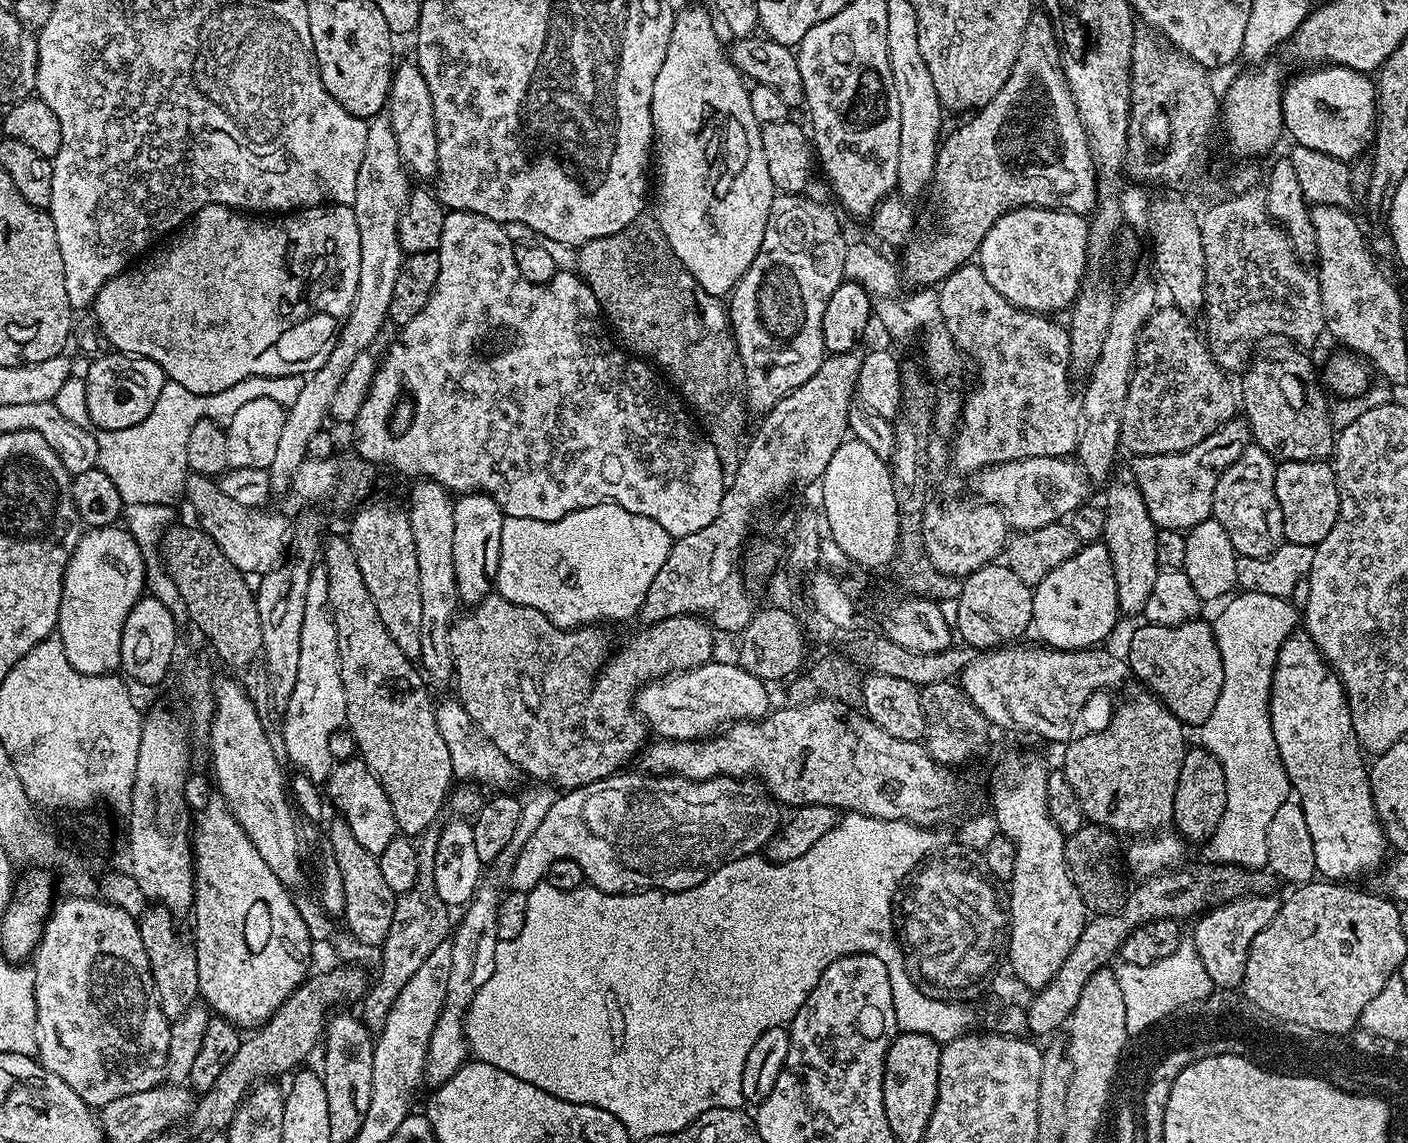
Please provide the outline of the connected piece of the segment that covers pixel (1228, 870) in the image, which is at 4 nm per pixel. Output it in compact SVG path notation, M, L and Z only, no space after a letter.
M1203 862L1204 864L1192 864L1189 868L1185 866L1177 867L1175 870L1169 870L1160 873L1159 876L1150 876L1139 881L1140 884L1136 889L1127 893L1127 900L1120 911L1115 915L1093 915L1087 921L1082 930L1082 934L1078 938L1078 942L1074 942L1074 950L1070 950L1070 954L1066 954L1066 962L1062 962L1062 966L1058 966L1058 974L1054 974L1054 978L1050 978L1050 982L1046 982L1044 988L1039 989L1035 993L1036 996L1029 1004L1026 1004L1026 1015L1028 1018L1027 1031L1033 1037L1048 1036L1055 1028L1060 1029L1067 1025L1072 1011L1081 997L1083 984L1088 978L1100 968L1111 965L1112 956L1119 953L1122 942L1136 929L1151 920L1179 920L1187 921L1187 916L1191 918L1199 917L1201 914L1213 909L1217 904L1229 904L1232 900L1237 900L1243 896L1251 896L1253 894L1264 894L1269 891L1268 876L1269 873L1264 870L1253 870L1251 868L1239 868L1233 864L1213 864L1211 862Z

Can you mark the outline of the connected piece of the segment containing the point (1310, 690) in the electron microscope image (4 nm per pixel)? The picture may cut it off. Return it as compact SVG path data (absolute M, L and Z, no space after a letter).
M1307 634L1289 636L1280 648L1272 675L1270 726L1274 730L1274 742L1278 742L1278 754L1282 758L1289 785L1298 797L1302 814L1306 814L1310 842L1314 842L1317 873L1328 882L1352 882L1355 876L1364 876L1372 871L1375 873L1385 863L1384 851L1389 851L1390 845L1374 806L1368 782L1369 765L1366 760L1364 764L1365 757L1356 740L1348 699L1342 682L1336 677L1336 669L1328 664Z

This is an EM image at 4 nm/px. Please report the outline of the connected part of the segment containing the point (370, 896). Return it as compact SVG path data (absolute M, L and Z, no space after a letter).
M342 818L328 828L328 844L332 847L330 857L337 863L338 871L342 876L342 887L345 890L345 908L342 920L345 920L347 931L351 932L359 942L369 946L381 947L390 934L390 922L394 922L394 906L397 893L386 886L382 879L379 859L366 850L366 846L360 845L358 838L350 831L350 826Z

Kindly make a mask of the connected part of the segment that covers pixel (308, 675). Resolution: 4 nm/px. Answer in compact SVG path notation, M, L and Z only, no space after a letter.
M323 566L312 569L310 582L306 586L306 618L302 618L302 650L298 661L298 682L294 682L294 694L290 694L288 707L283 709L283 727L288 764L296 772L306 774L314 783L323 785L333 770L334 761L330 754L330 738L345 727L346 694L342 690L342 674L338 658L338 634L334 630L332 608L328 604L328 574Z

